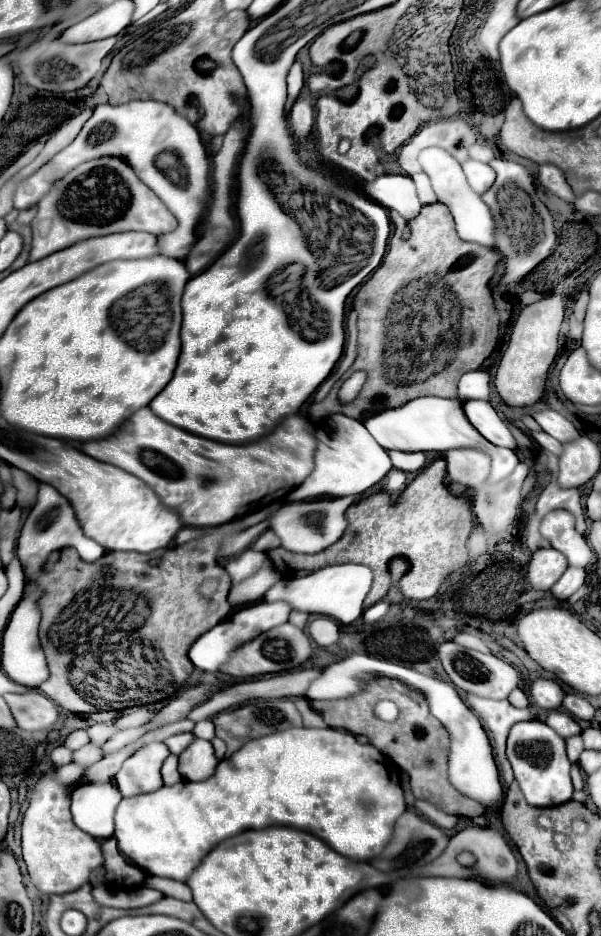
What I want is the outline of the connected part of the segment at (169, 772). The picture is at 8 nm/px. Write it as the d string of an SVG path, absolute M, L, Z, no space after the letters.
M171 754L171 756L165 760L163 770L161 770L165 786L173 786L173 784L181 782L181 774L179 774L179 770L177 770L177 764L179 764L179 760L177 760L175 754Z

